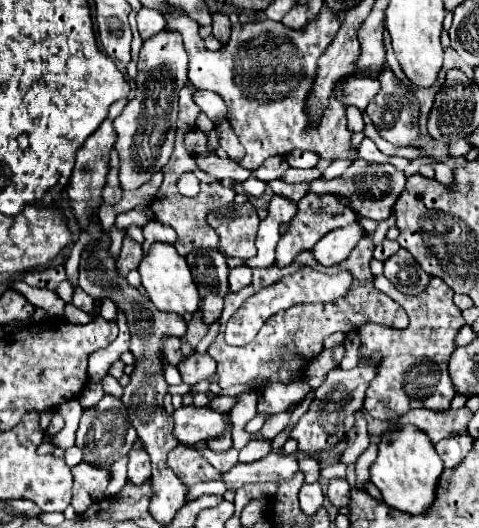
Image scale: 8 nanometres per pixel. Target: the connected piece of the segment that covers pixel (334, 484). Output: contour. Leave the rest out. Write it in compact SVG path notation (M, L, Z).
M334 477L334 479L330 479L326 495L328 495L328 499L330 499L332 505L344 507L344 505L350 501L350 499L348 499L348 495L350 495L350 485L348 485L346 477Z

